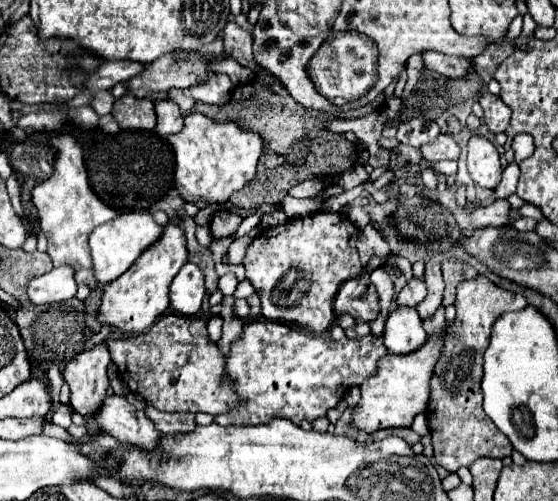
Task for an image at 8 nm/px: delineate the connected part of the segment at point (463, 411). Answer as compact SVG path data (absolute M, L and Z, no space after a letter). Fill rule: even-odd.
M478 275L458 285L456 325L450 329L442 359L436 363L432 379L430 407L426 411L434 449L434 459L448 471L470 467L478 457L508 457L514 449L482 409L482 355L488 349L490 327L506 311L526 307L526 297L494 285L488 277Z

